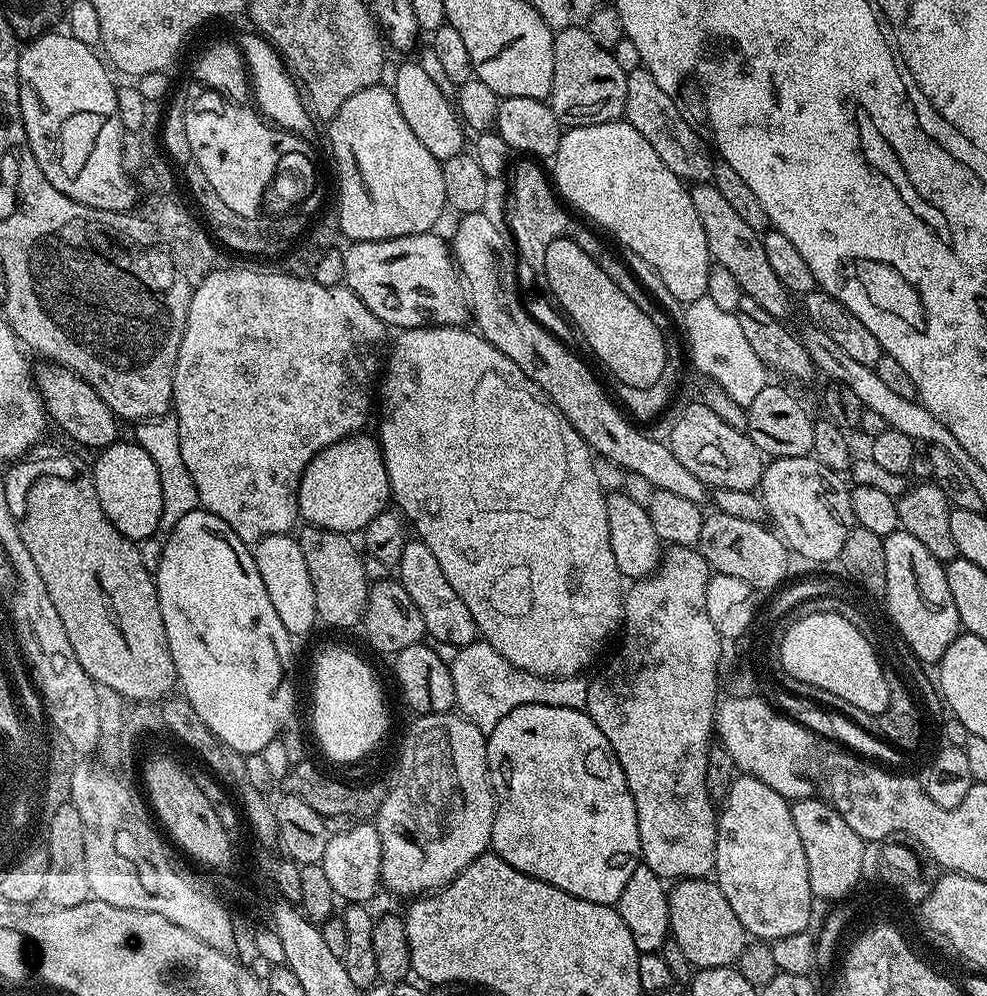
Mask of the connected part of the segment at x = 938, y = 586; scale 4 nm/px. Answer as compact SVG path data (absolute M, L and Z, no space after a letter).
M903 530L884 537L884 549L890 611L896 616L897 626L904 629L906 647L921 665L939 665L950 650L950 642L962 632L958 606L954 606L950 586L946 586L945 565L914 534Z

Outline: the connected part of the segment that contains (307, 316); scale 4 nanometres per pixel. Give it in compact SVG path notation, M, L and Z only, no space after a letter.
M228 268L225 272L209 271L206 279L193 287L186 314L186 330L182 334L182 346L178 346L172 383L172 403L178 438L182 442L182 462L186 462L186 470L190 470L194 486L198 486L200 507L222 518L222 522L226 522L226 526L230 526L230 530L234 530L234 534L238 534L244 544L255 546L262 542L262 538L291 533L300 520L298 490L306 466L323 448L337 444L347 436L357 435L363 429L360 427L368 420L378 373L382 368L384 332L384 323L366 306L366 302L362 302L362 298L358 298L358 294L354 294L354 290L344 284L322 286L317 280L288 276L279 270L259 272L256 268Z

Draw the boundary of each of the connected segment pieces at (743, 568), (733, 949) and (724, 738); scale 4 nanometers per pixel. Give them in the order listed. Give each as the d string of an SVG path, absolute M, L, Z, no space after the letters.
M709 511L702 522L698 551L706 558L713 573L721 572L731 574L734 578L742 578L742 582L746 582L754 590L776 590L789 579L790 549L767 523L746 522L746 518L733 518L730 514Z
M715 879L682 880L671 885L668 894L670 906L670 936L682 946L683 953L692 963L693 969L726 968L737 963L739 956L750 943L738 914L734 914L726 894Z
M763 695L721 699L716 709L714 732L719 743L730 750L730 758L745 776L766 782L789 802L809 799L814 784L804 777L804 756L814 746L814 732L777 710Z

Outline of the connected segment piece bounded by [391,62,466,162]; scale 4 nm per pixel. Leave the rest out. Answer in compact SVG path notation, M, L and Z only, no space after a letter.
M400 62L397 70L398 78L395 79L391 90L398 102L398 110L402 110L402 118L406 118L406 126L414 130L418 142L422 142L422 146L426 146L426 150L430 150L430 154L434 154L434 158L441 162L465 151L466 129L453 101L448 100L446 94L442 94L442 90L438 90L437 84L433 83L433 79L422 70L420 63Z

